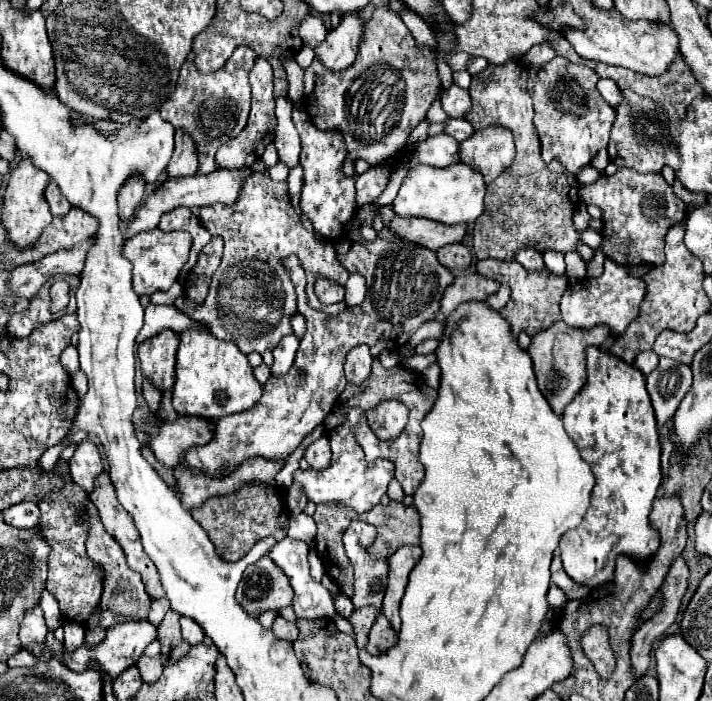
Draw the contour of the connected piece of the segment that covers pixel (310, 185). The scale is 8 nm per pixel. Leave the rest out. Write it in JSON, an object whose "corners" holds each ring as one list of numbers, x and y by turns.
{"corners":[[295,90,295,94,289,94,289,96,293,100,293,124,301,136,299,164,305,174,303,192,301,192,301,210,303,210,303,214,307,214,307,218,313,222,313,228,321,236,335,242,345,232,345,226,355,216,355,208,357,208,355,180,341,172,343,160,347,156,347,144,339,130,319,130,309,122,307,114,303,110,303,104,301,104,299,90]]}

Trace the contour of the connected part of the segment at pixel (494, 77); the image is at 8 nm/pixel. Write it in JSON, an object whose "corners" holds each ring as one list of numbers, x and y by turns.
{"corners":[[509,60,501,66,487,66,483,72,473,76,469,96,473,104,465,118,474,129,491,125,509,128,517,146,515,162,497,180,493,180,493,184,487,186,485,212,473,226,475,256,479,260,513,260,513,254,523,248,523,244,528,245,528,237,523,242,523,232,543,234,537,242,530,239,530,246,550,248,562,253,576,251,580,239,573,228,572,218,579,200,577,178,565,174,565,168,557,160,551,164,541,160,541,146,533,130,533,106,527,94,527,66,521,60]]}

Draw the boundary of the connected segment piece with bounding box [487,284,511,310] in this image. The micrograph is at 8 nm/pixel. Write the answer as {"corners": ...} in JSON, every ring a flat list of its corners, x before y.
{"corners":[[501,284,501,290,497,296,491,296,487,298,487,304,493,308,493,310,501,310,507,302,509,302,509,296,511,296,511,288,507,284]]}

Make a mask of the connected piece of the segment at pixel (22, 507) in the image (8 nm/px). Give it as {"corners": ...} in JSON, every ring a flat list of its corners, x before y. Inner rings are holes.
{"corners":[[19,502,9,510,3,510,5,524,13,528,33,528,37,526,37,504,33,502]]}

